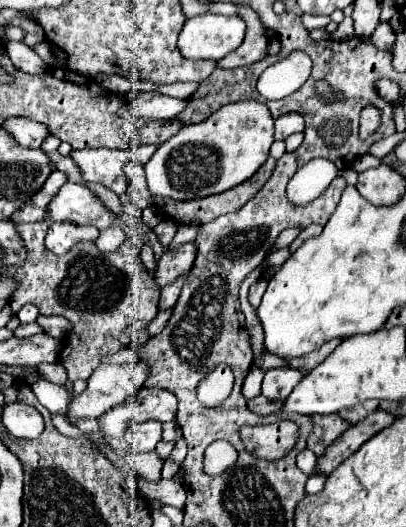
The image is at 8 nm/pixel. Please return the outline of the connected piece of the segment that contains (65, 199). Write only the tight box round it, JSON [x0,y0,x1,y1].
[49,182,117,230]

